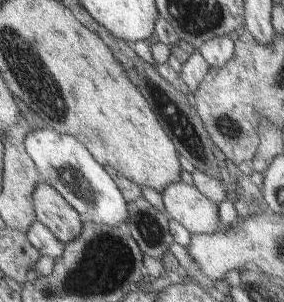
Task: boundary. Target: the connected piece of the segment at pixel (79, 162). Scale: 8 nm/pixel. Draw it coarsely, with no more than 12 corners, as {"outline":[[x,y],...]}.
{"outline":[[74,135],[24,143],[83,222],[126,226],[126,197]]}

